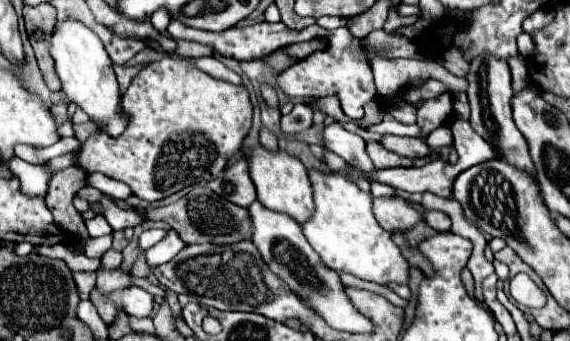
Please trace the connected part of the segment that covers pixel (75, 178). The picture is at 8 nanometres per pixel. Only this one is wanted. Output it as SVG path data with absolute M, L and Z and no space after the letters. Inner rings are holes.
M68 167L62 171L52 173L50 183L48 183L48 193L46 193L46 205L52 211L56 223L78 235L78 245L76 251L82 253L84 251L84 243L90 239L86 233L86 225L80 217L80 213L74 209L72 205L72 197L86 185L86 171L82 171L80 167Z

